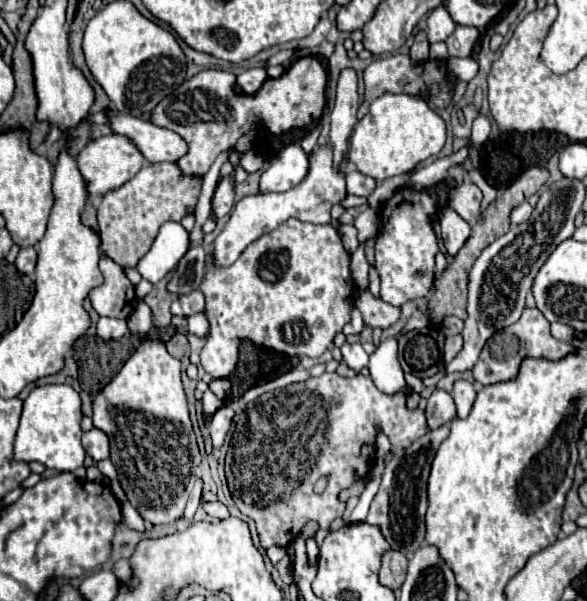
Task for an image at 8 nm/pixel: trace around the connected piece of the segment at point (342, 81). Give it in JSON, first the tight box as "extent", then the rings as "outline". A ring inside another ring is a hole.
{"extent":[330,68,358,164],"outline":[[[344,68],[336,84],[336,106],[332,110],[330,142],[334,148],[334,164],[340,164],[344,152],[348,150],[348,138],[356,124],[358,110],[358,74],[354,68]]]}

